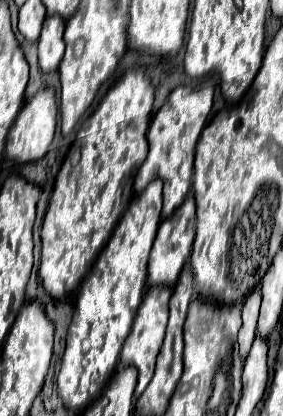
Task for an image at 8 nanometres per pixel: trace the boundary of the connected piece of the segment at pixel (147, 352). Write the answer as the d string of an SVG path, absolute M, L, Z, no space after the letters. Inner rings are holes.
M151 287L145 293L145 299L137 311L135 323L131 333L127 335L123 349L121 349L121 365L123 367L137 367L139 375L137 375L137 387L135 387L135 399L141 397L141 391L145 391L145 387L149 385L153 371L155 371L155 361L163 343L163 335L165 335L165 327L167 327L167 319L169 319L169 299L171 299L171 289L169 287Z

